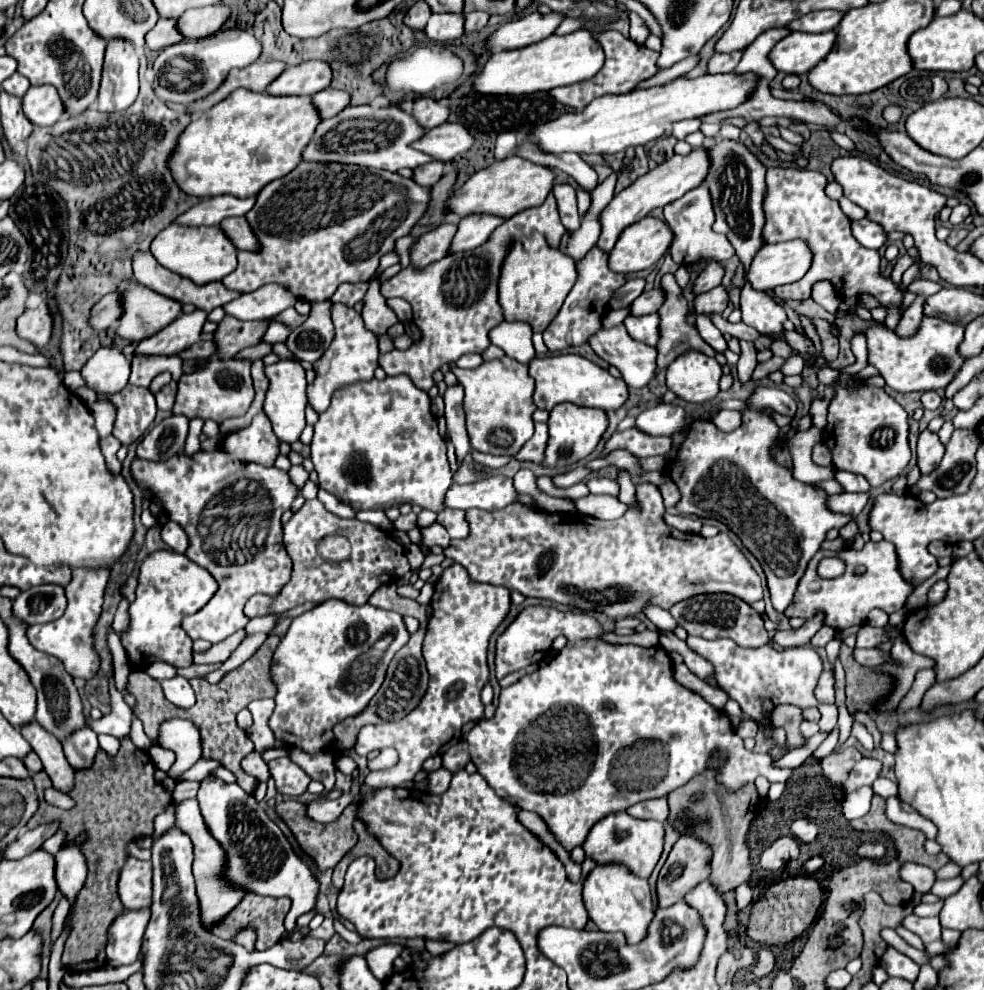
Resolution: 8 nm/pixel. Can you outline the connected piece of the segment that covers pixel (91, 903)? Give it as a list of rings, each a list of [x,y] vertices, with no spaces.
[[[122,740],[120,752],[116,758],[106,756],[104,750],[96,754],[94,766],[90,770],[76,772],[76,788],[70,794],[76,800],[76,808],[60,810],[44,800],[44,790],[50,788],[50,778],[46,772],[38,772],[32,776],[36,794],[40,800],[40,808],[34,818],[28,822],[28,828],[36,828],[40,824],[60,820],[62,830],[68,832],[68,842],[80,832],[88,832],[88,878],[84,888],[78,894],[76,908],[70,916],[72,932],[66,940],[62,964],[68,970],[96,970],[106,964],[106,928],[114,922],[124,906],[118,898],[118,872],[122,864],[128,860],[126,846],[140,836],[154,834],[154,816],[160,814],[170,802],[170,794],[154,780],[154,764],[150,756],[136,748],[132,740]]]

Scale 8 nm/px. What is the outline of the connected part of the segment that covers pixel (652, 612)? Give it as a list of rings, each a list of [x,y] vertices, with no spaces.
[[[648,606],[644,614],[648,616],[648,620],[650,620],[656,628],[660,628],[660,630],[664,630],[664,632],[668,632],[668,630],[674,630],[674,628],[676,628],[676,622],[672,620],[672,616],[670,616],[670,612],[668,612],[668,610],[664,612],[664,610],[660,610],[660,608]]]

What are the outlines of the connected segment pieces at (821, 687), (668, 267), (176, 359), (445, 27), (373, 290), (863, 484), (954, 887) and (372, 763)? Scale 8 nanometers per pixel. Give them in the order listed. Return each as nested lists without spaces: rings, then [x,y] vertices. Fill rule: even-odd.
[[[824,670],[820,676],[820,684],[815,688],[815,696],[822,704],[835,703],[835,678],[834,670]]]
[[[666,253],[666,255],[664,256],[664,262],[656,276],[654,288],[660,288],[661,278],[663,277],[664,274],[666,273],[674,274],[678,268],[679,265],[672,260],[669,253]]]
[[[134,356],[130,384],[148,388],[150,382],[166,370],[172,374],[172,380],[178,382],[182,376],[182,358],[180,356]]]
[[[432,14],[426,26],[426,34],[434,42],[452,42],[464,34],[464,14]]]
[[[382,270],[370,282],[370,288],[368,288],[368,292],[366,292],[364,300],[362,300],[364,302],[362,318],[366,322],[366,328],[370,328],[378,336],[384,334],[392,324],[398,322],[394,310],[386,304],[386,298],[380,294],[380,274],[382,274]]]
[[[836,472],[836,480],[844,486],[846,492],[868,492],[870,484],[866,478],[858,476],[858,474],[850,474],[850,472]]]
[[[956,876],[954,880],[936,880],[930,892],[932,892],[932,894],[936,894],[936,896],[940,896],[940,898],[944,900],[944,898],[948,898],[948,896],[956,894],[956,892],[960,890],[960,886],[962,886],[962,878],[960,878],[960,876]]]
[[[385,748],[376,758],[368,761],[368,768],[370,771],[392,768],[396,762],[398,762],[398,752],[393,748]]]

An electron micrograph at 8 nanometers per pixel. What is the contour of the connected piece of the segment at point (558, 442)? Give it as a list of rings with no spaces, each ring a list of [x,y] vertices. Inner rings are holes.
[[[570,402],[556,404],[548,420],[548,446],[546,446],[546,456],[542,464],[548,468],[560,468],[560,466],[570,466],[584,460],[594,452],[606,428],[608,428],[606,412],[598,408],[584,408]]]

